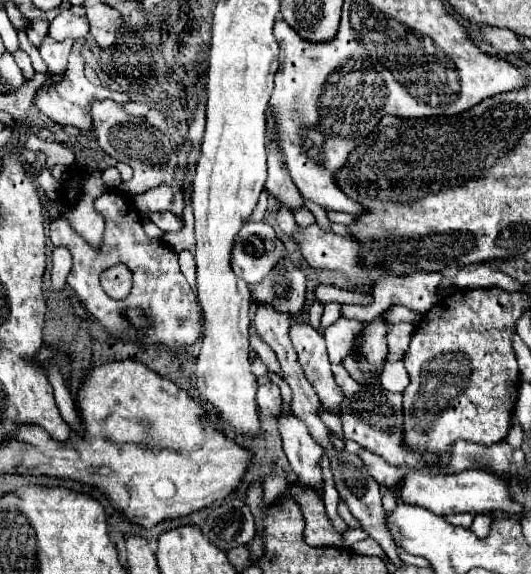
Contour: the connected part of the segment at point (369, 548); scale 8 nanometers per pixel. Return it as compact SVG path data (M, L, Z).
M369 536L362 541L354 543L351 546L351 550L353 550L355 553L368 556L381 557L384 554L384 551L379 544Z

